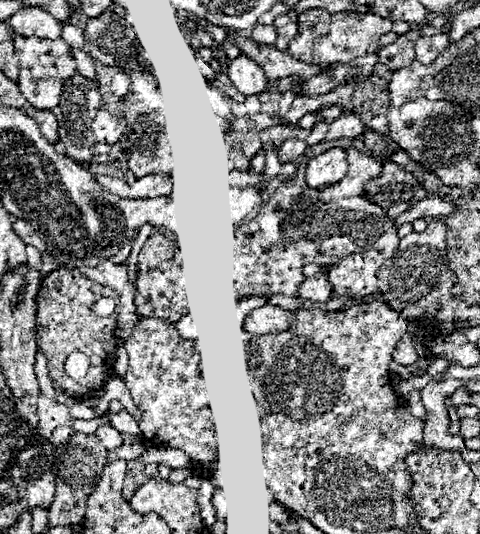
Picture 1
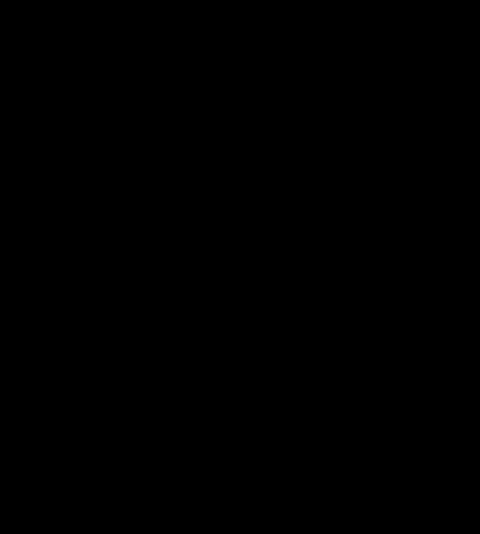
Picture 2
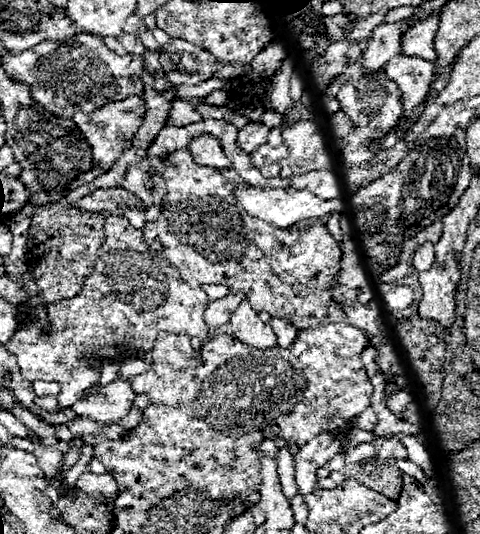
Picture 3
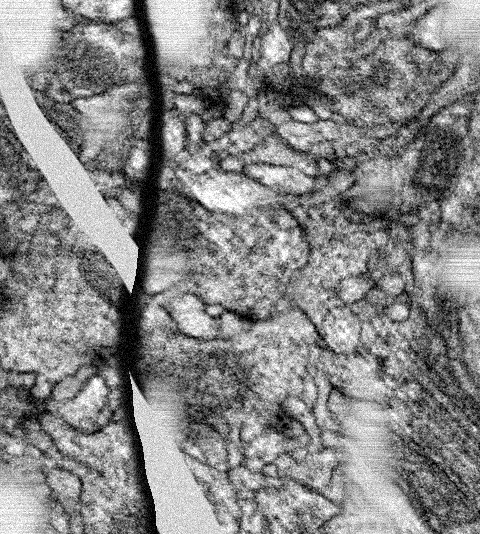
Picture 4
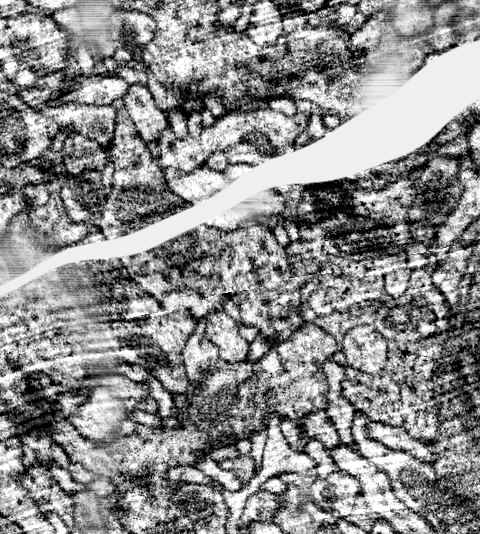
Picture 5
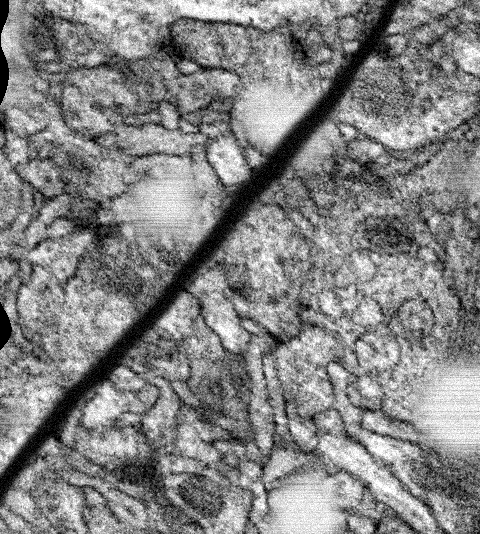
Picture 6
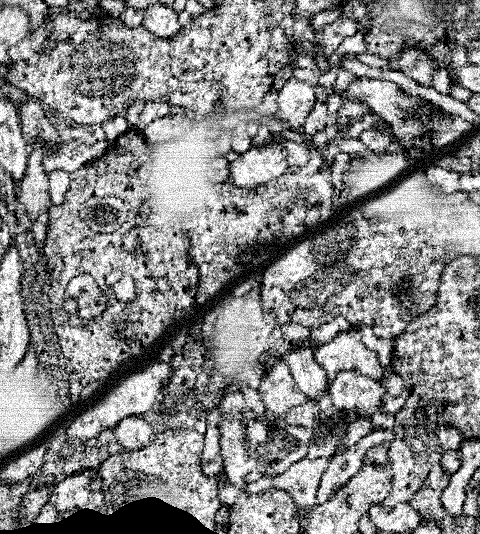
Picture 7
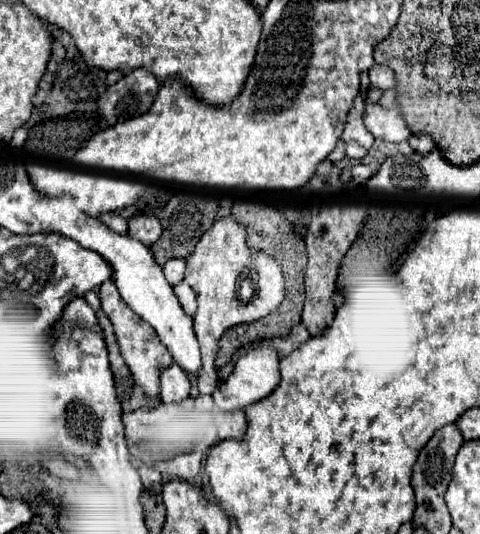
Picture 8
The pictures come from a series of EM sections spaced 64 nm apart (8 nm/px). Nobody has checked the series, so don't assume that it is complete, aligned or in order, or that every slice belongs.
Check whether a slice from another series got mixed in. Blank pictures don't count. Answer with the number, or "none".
8

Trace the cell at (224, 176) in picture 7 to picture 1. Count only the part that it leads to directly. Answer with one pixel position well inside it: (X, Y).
(149, 187)

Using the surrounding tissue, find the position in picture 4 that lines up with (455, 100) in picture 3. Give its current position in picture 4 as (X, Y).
(458, 91)

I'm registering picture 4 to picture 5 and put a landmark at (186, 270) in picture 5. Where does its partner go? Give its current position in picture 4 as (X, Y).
(173, 249)

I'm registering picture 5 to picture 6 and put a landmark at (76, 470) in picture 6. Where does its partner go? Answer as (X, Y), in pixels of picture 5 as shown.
(72, 476)

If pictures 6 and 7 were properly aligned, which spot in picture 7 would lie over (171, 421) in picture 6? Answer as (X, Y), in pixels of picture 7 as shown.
(297, 370)

